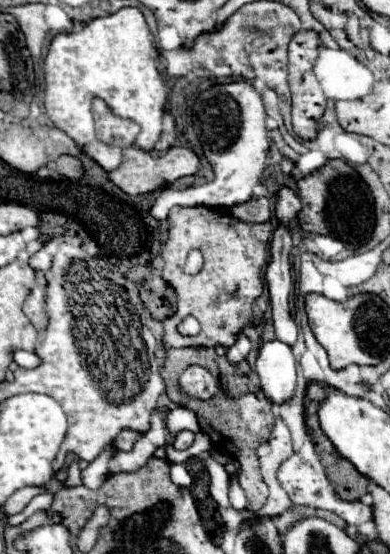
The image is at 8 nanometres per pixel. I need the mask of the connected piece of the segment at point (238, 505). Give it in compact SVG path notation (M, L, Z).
M235 476L235 478L231 478L229 502L231 502L231 506L233 506L235 510L239 510L239 512L243 512L243 510L251 510L251 506L249 506L249 500L245 498L245 492L243 492L243 488L239 486L239 480L237 480L237 476Z

